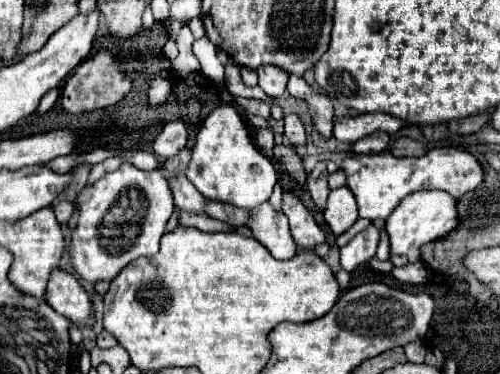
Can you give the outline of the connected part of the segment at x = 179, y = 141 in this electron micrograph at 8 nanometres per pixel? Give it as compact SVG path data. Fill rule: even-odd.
M181 121L167 123L153 141L153 151L163 159L173 159L187 145L187 129Z

